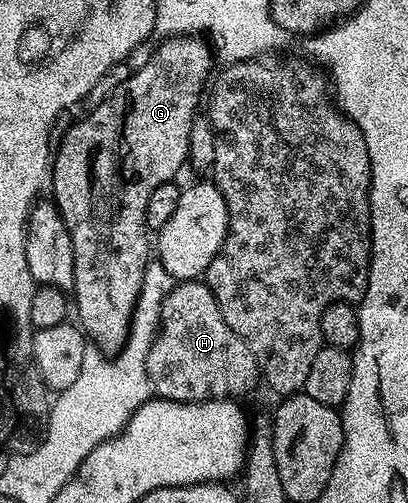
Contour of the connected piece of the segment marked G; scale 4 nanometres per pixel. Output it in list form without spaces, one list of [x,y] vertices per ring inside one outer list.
[[[172,34],[156,48],[156,53],[133,74],[129,80],[124,80],[89,116],[84,116],[64,137],[60,140],[60,149],[55,149],[54,159],[50,164],[50,188],[52,184],[51,199],[56,205],[56,209],[62,214],[66,222],[66,230],[70,234],[70,242],[74,246],[74,316],[78,321],[85,337],[95,347],[99,348],[105,354],[115,354],[120,351],[128,342],[128,329],[132,327],[132,315],[136,312],[136,300],[140,296],[140,287],[144,281],[144,271],[150,263],[150,232],[144,223],[146,214],[146,202],[150,202],[150,194],[158,190],[158,186],[171,184],[177,179],[176,175],[180,172],[180,167],[186,164],[188,160],[188,147],[190,146],[190,130],[192,121],[198,115],[198,109],[201,107],[202,96],[200,100],[200,91],[209,83],[212,72],[212,60],[214,61],[214,52],[207,39],[201,38],[196,34]]]

